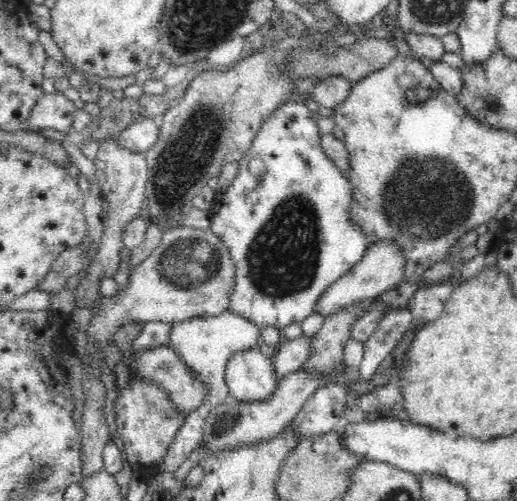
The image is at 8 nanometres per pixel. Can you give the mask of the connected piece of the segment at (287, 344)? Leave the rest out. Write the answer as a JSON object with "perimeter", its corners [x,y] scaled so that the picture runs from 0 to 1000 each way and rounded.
{"perimeter":[[[590,667],[563,679],[544,681],[536,691],[532,709],[526,713],[536,756],[542,758],[557,745],[586,735],[590,721],[602,709],[602,681],[603,677]]]}

